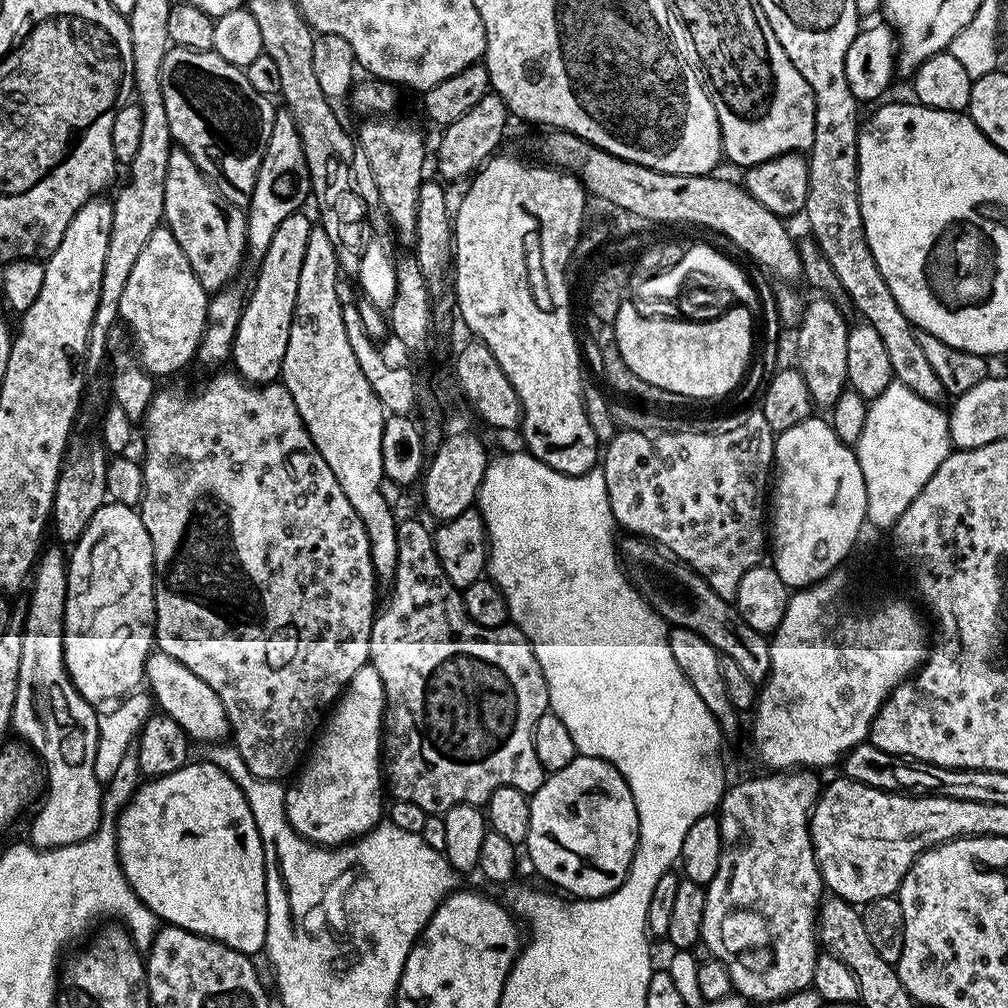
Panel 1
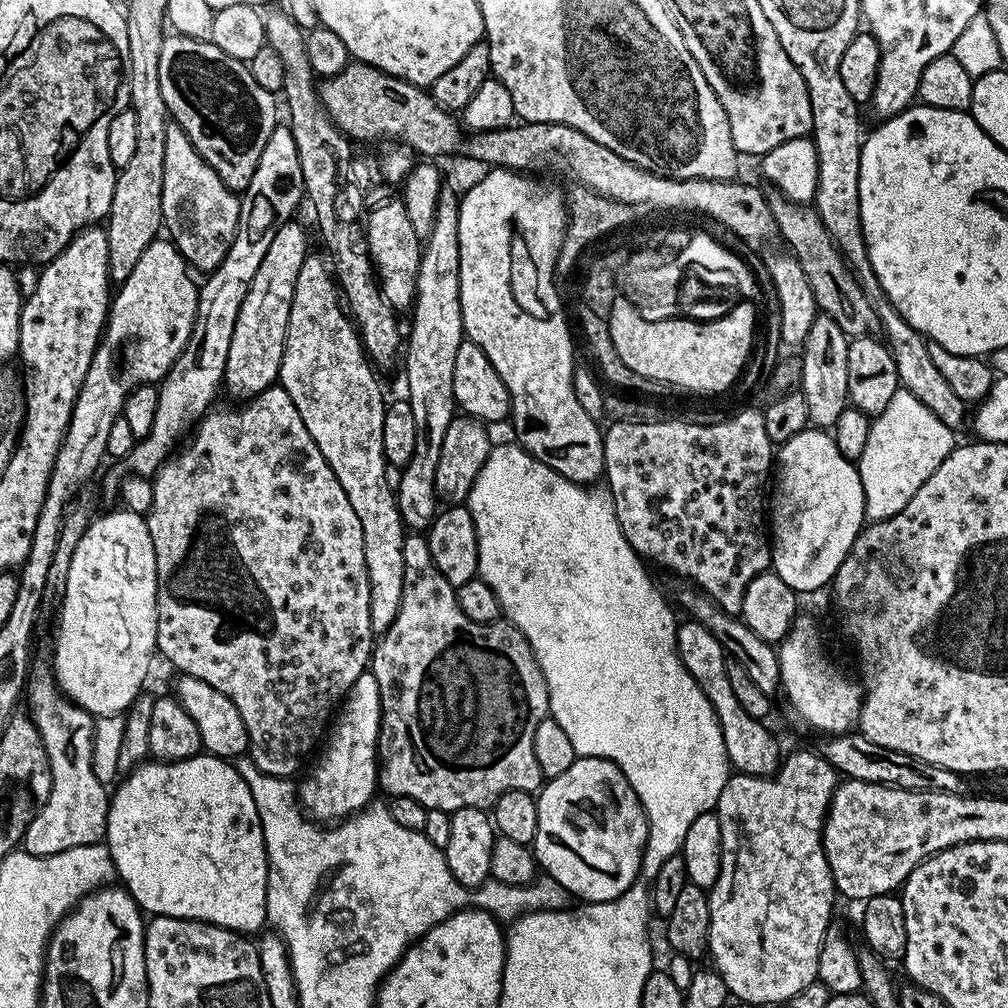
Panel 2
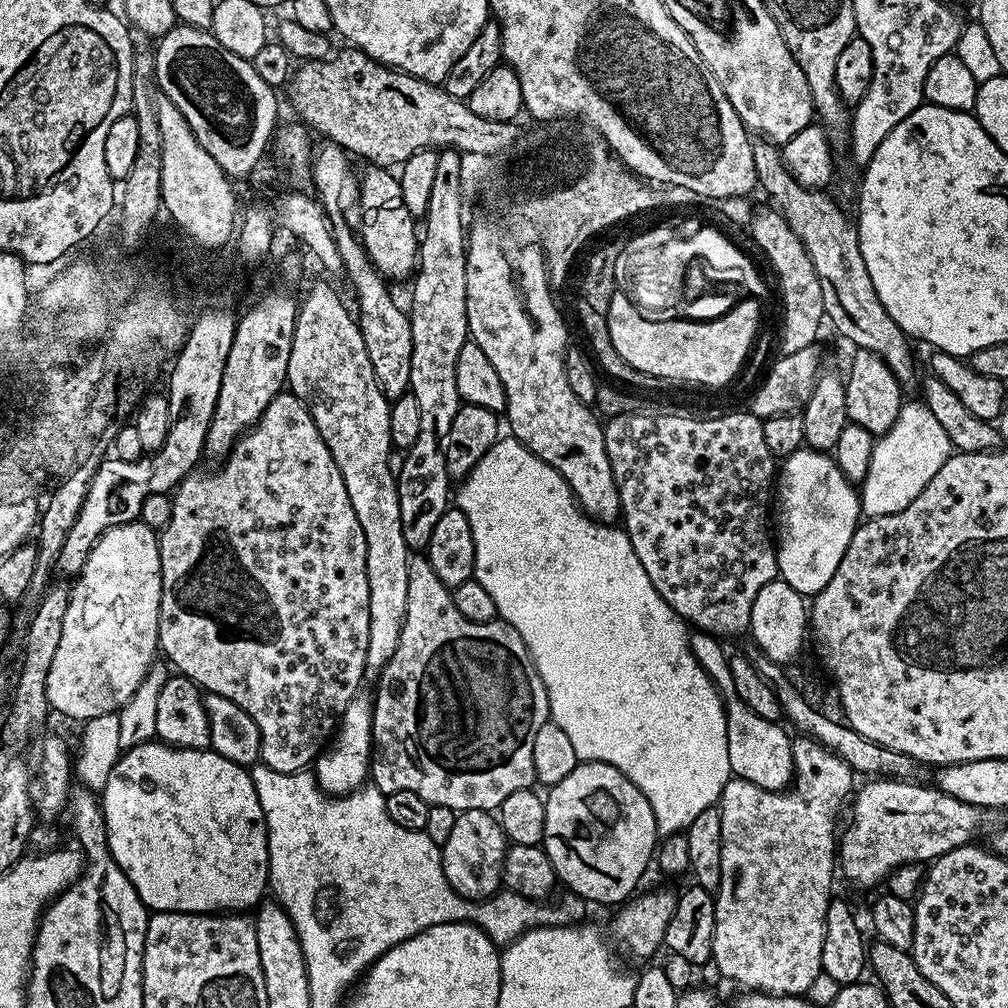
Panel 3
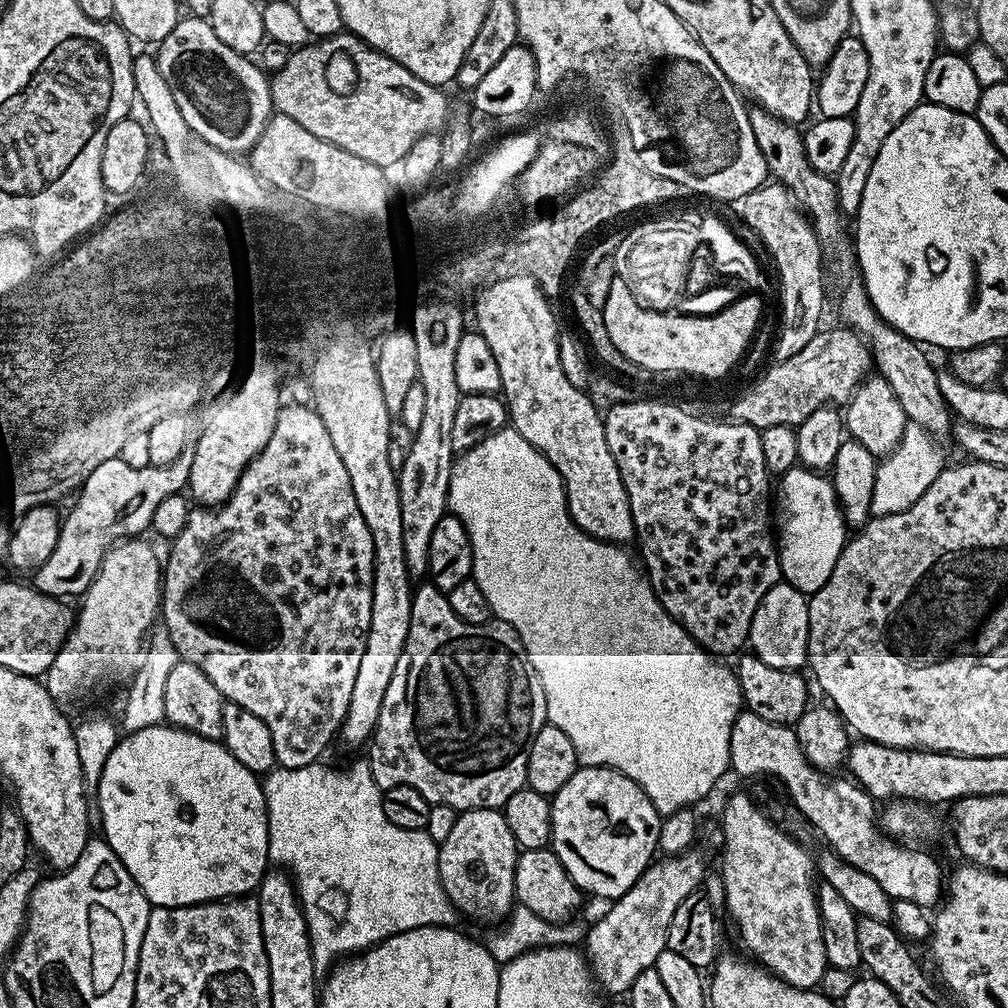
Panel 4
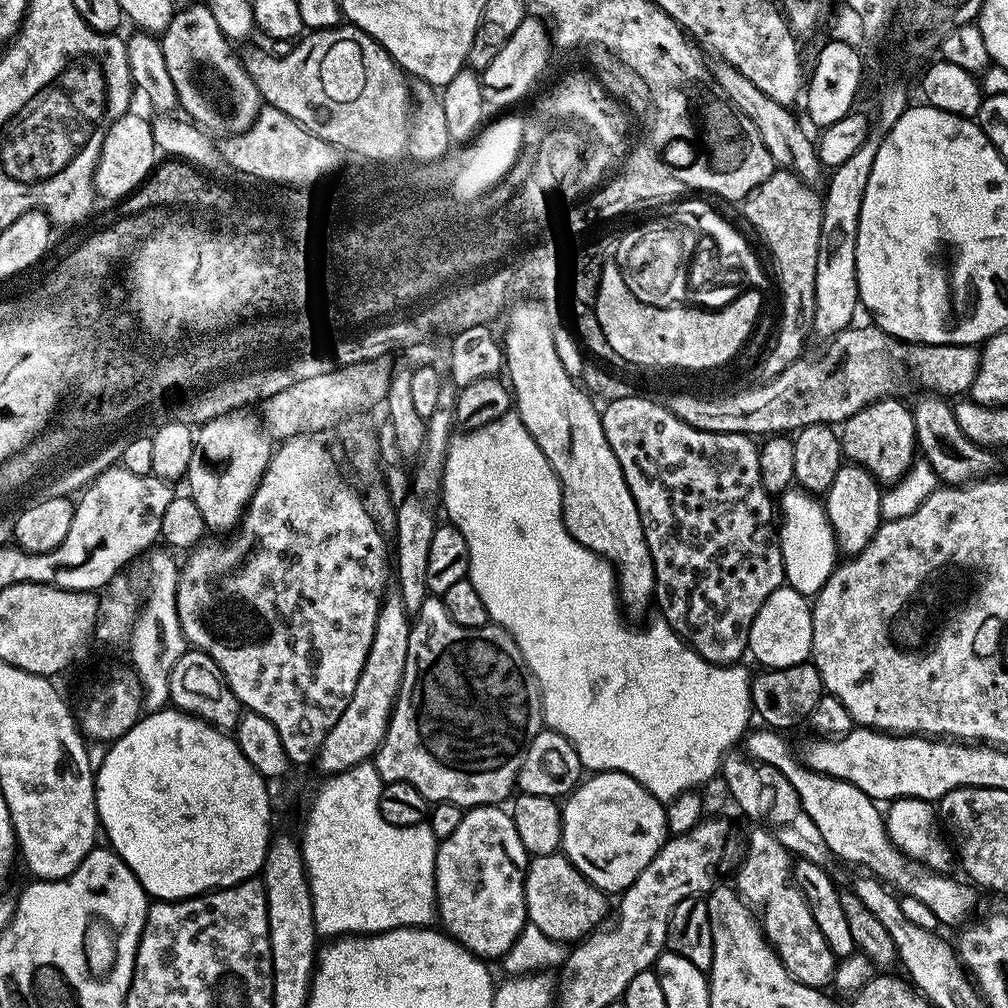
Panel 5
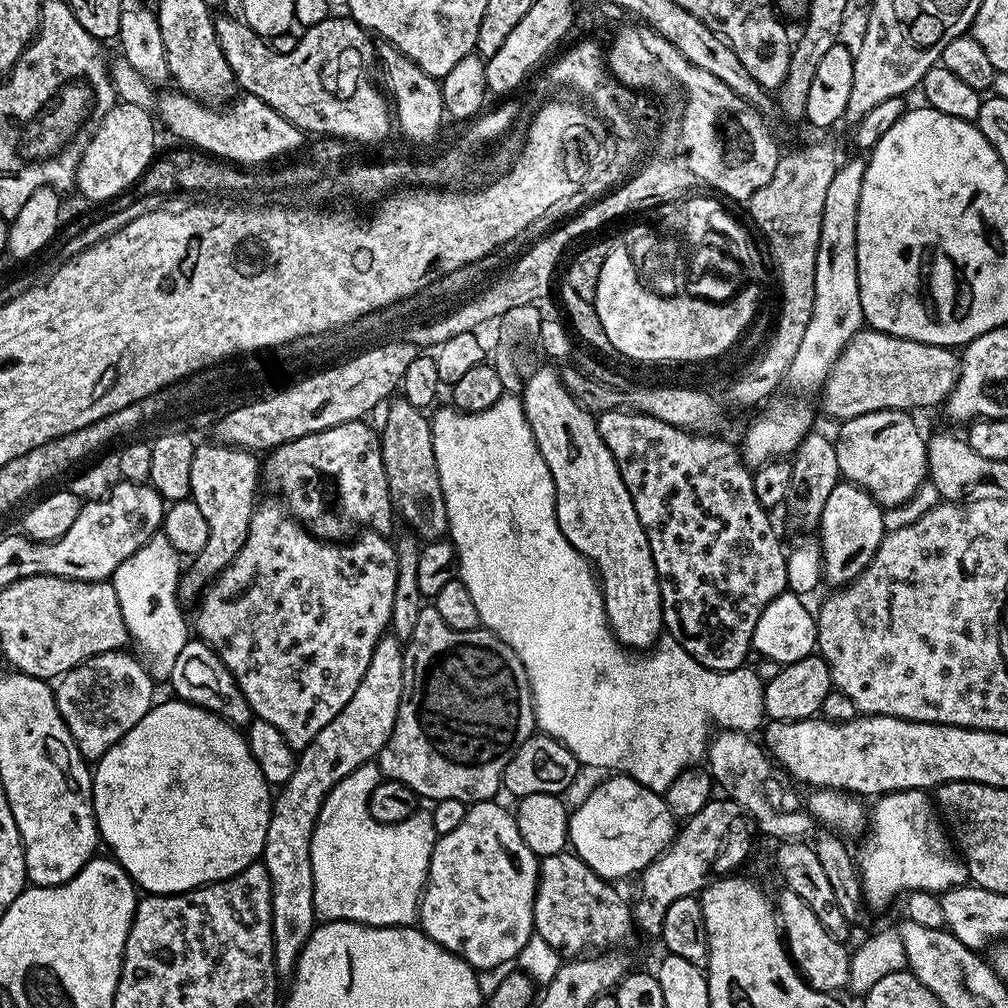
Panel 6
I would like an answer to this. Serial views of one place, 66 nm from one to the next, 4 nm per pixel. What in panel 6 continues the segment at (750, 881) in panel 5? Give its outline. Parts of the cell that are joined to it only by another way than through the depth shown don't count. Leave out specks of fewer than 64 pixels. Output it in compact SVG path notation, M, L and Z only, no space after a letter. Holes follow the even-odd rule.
M787 890L781 891L781 893L780 904L778 900L778 916L782 921L782 932L786 937L788 955L792 957L796 971L803 976L804 983L810 985L813 992L836 994L839 993L839 988L841 990L847 989L848 962L850 959L849 949L844 949L845 945L825 930L822 922L818 922L818 918L814 918L814 910L810 910L810 906L806 906L806 902L802 902L802 898L798 898L798 894Z

